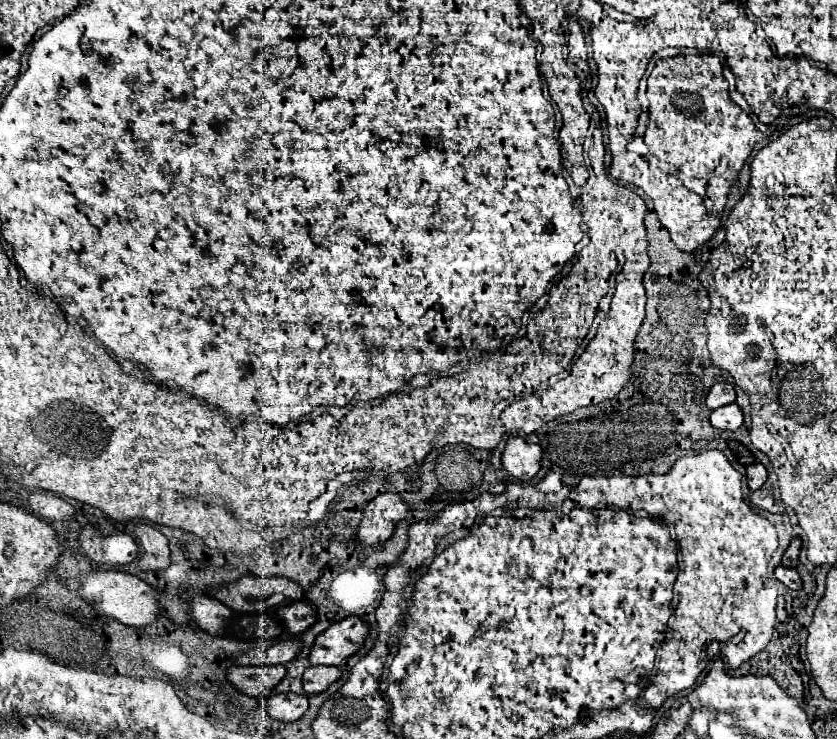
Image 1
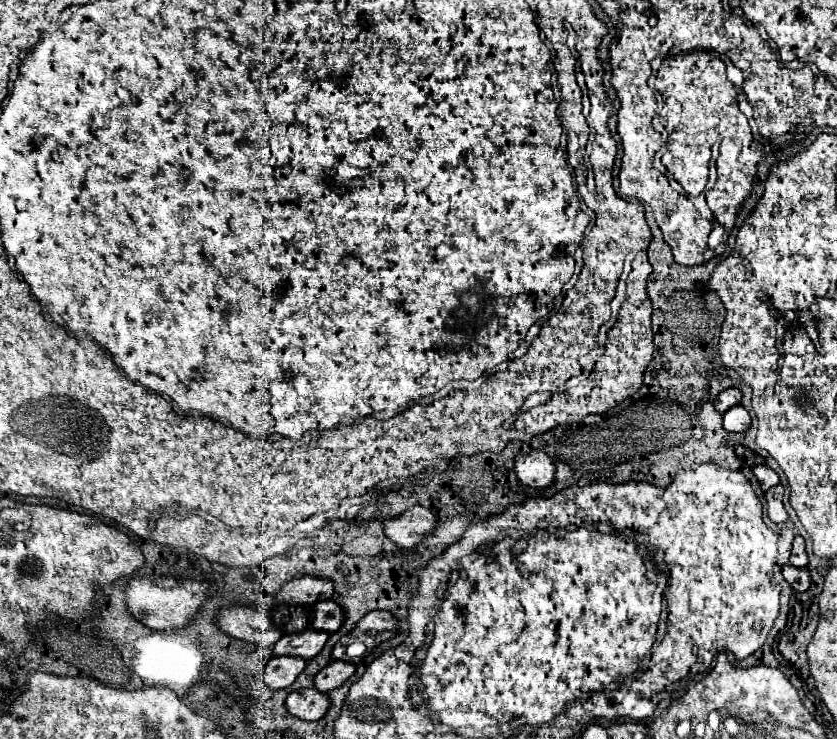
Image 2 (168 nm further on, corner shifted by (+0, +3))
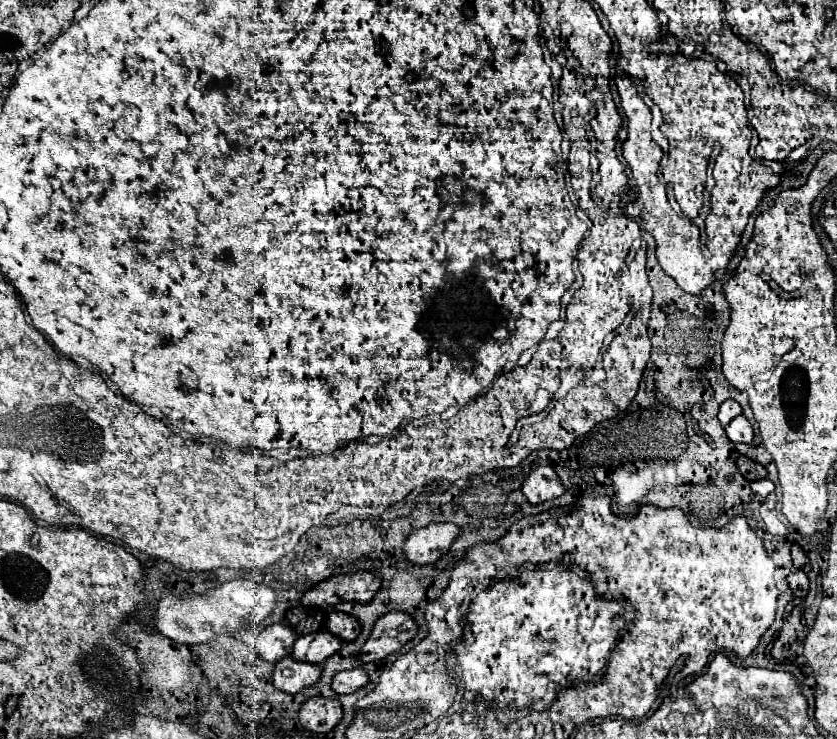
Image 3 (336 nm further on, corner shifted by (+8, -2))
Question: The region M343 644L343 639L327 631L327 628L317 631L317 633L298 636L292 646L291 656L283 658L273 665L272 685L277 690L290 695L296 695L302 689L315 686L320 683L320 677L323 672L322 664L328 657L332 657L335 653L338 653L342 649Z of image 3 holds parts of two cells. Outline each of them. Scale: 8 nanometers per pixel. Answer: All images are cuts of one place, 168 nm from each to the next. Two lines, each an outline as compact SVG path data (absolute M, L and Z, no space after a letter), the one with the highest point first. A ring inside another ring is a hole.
M327 628L298 636L291 650L291 657L297 661L323 664L328 657L332 657L342 649L343 639L327 631Z
M293 657L281 659L273 665L272 685L290 695L320 683L323 665L297 661Z

